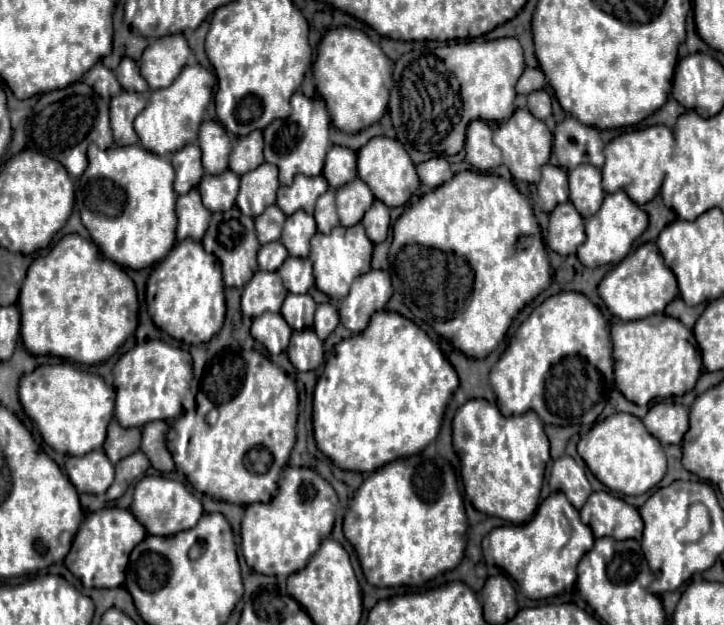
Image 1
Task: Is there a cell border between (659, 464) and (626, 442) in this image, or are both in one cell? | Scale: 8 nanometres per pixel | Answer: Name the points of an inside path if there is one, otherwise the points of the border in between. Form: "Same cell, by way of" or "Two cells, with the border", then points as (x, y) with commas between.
Same cell, by way of (647, 451)

